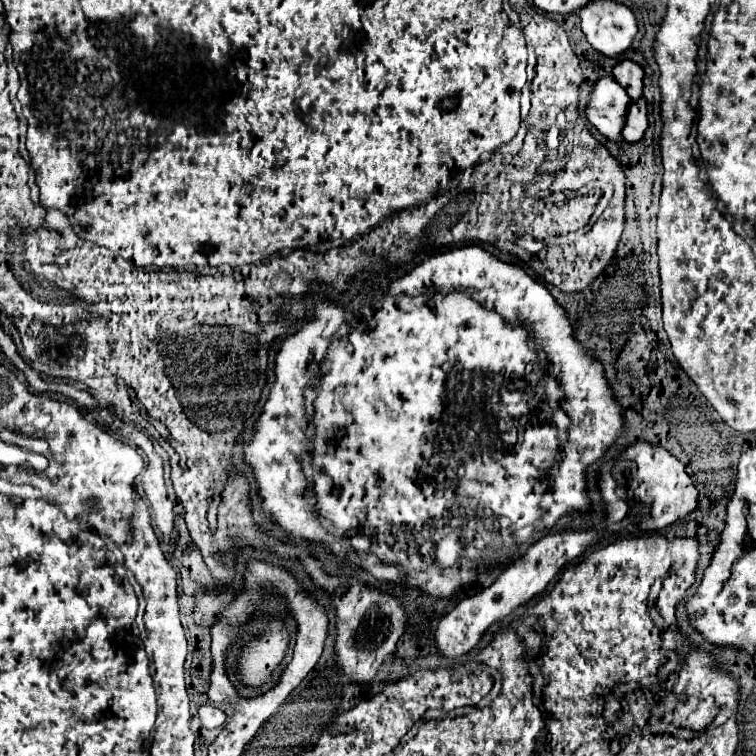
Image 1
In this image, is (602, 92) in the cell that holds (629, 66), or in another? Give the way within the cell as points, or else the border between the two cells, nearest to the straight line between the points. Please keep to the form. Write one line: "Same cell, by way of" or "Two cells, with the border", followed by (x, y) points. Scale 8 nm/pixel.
Two cells, with the border (612, 76), (623, 87), (632, 101)

